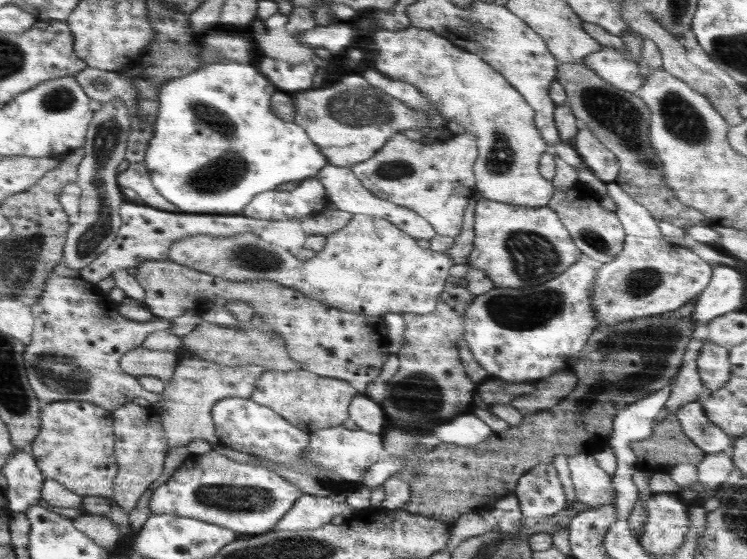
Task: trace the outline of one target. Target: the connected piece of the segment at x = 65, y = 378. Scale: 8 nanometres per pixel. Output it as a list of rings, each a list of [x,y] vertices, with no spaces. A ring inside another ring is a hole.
[[[50,277],[39,302],[31,307],[34,329],[30,344],[24,348],[26,376],[40,403],[90,402],[113,411],[140,397],[157,409],[161,393],[144,390],[137,377],[120,368],[120,359],[128,350],[141,346],[148,334],[169,331],[169,319],[133,322],[118,314],[118,306],[81,277]]]

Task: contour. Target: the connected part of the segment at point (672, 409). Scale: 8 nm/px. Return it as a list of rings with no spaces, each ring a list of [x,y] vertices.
[[[696,357],[683,360],[679,367],[680,372],[675,375],[676,380],[672,383],[672,391],[668,401],[665,403],[665,412],[676,415],[678,408],[684,404],[697,402],[706,386],[702,384],[699,372],[696,370]]]

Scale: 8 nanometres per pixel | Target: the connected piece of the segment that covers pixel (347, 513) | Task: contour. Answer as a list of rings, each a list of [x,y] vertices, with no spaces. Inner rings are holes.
[[[302,494],[292,508],[286,512],[274,528],[276,531],[296,532],[297,530],[312,530],[322,525],[335,522],[338,515],[350,519],[352,508],[347,503],[334,503],[330,499],[321,499],[316,495]]]

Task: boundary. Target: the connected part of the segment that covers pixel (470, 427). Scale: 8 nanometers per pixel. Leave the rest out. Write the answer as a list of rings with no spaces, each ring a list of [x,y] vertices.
[[[472,410],[440,422],[433,432],[442,443],[466,446],[487,442],[488,437],[494,434],[490,429],[490,425],[480,420],[472,413]]]

